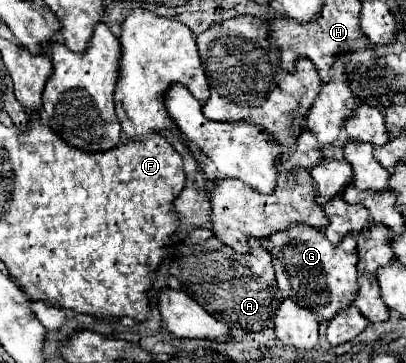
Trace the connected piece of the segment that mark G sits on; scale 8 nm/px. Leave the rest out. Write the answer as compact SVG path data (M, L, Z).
M294 225L288 231L276 233L268 241L272 243L276 281L284 297L312 311L322 321L334 319L340 311L354 303L358 283L358 255L354 235L346 235L340 245L332 245L320 229Z

